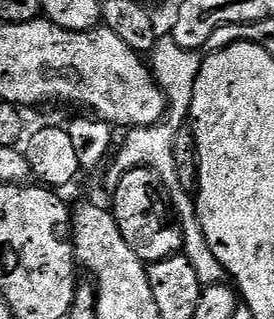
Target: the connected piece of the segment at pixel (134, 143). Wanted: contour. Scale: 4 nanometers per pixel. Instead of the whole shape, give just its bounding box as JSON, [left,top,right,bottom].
[111,35,228,287]

